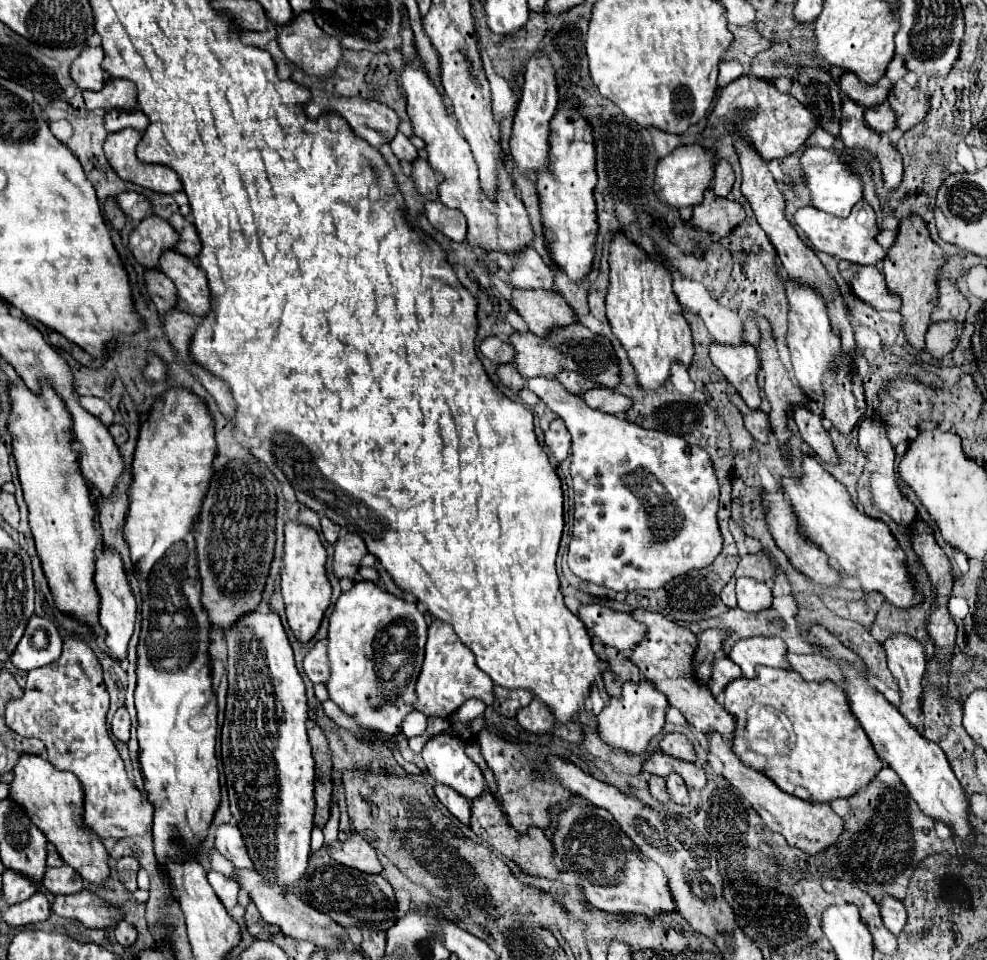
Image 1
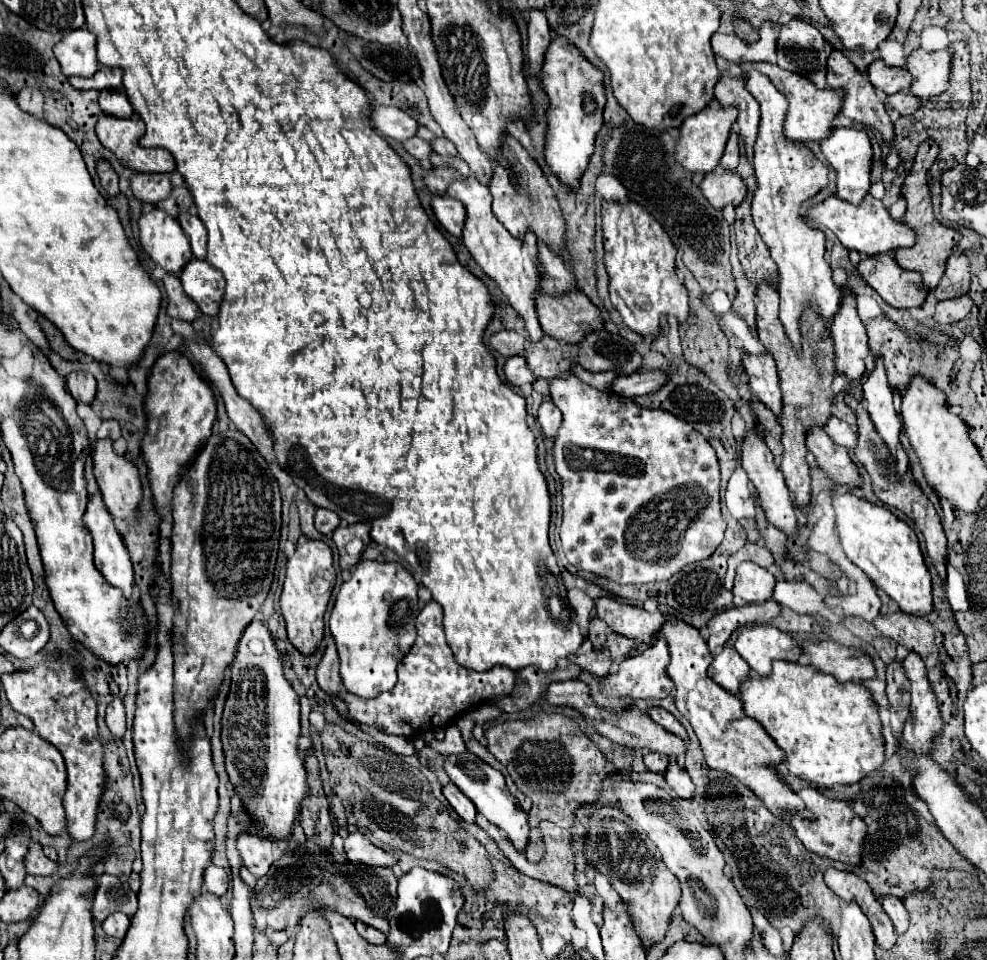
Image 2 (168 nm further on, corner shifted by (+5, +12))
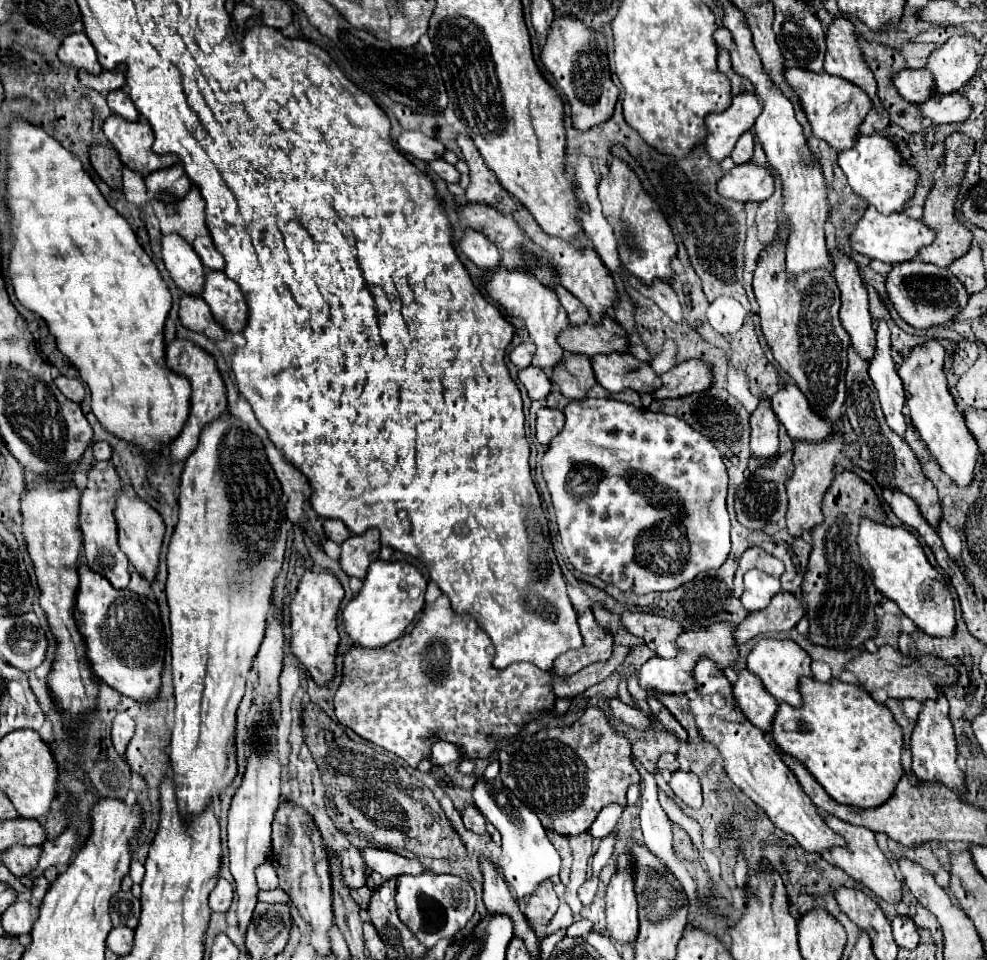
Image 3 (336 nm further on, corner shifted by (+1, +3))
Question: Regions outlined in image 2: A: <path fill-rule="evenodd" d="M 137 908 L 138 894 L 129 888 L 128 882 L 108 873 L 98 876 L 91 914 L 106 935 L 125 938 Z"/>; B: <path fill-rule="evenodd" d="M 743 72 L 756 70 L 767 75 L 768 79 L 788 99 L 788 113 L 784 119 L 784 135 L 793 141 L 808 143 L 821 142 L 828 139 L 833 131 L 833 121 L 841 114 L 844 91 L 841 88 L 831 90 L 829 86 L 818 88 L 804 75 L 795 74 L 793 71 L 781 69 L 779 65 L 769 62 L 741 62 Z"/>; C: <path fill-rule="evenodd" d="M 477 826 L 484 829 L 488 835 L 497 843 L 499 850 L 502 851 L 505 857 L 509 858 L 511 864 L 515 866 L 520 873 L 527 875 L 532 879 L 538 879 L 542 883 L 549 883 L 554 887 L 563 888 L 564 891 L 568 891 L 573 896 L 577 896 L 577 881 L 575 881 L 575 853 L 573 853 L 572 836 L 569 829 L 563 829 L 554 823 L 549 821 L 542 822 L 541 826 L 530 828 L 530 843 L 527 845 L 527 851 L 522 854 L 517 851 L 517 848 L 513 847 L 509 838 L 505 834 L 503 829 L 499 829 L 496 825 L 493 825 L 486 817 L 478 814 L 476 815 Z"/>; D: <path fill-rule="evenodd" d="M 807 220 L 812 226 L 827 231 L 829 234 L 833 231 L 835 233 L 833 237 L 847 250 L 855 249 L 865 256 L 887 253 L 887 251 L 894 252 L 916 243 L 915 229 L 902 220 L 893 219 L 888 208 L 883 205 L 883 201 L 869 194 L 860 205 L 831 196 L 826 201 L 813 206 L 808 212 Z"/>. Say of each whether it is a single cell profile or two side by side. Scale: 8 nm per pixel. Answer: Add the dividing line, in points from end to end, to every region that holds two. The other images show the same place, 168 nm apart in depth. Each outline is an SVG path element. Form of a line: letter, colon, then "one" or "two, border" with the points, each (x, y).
A: two, border (129, 918), (124, 913), (116, 911), (108, 914), (99, 923)
B: one
C: two, border (539, 827), (544, 845), (543, 857), (537, 862), (530, 862), (524, 856), (525, 854)
D: one

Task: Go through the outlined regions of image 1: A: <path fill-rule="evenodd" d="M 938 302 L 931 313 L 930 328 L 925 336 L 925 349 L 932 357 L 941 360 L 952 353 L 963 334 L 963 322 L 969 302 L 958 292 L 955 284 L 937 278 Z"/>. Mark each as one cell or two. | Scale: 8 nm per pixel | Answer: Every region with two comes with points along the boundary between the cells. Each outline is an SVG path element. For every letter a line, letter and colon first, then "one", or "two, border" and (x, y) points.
A: two, border (931, 323), (939, 320), (957, 320), (962, 323)

